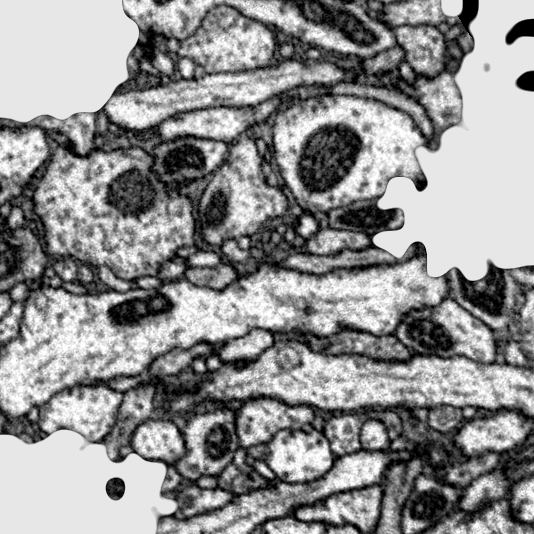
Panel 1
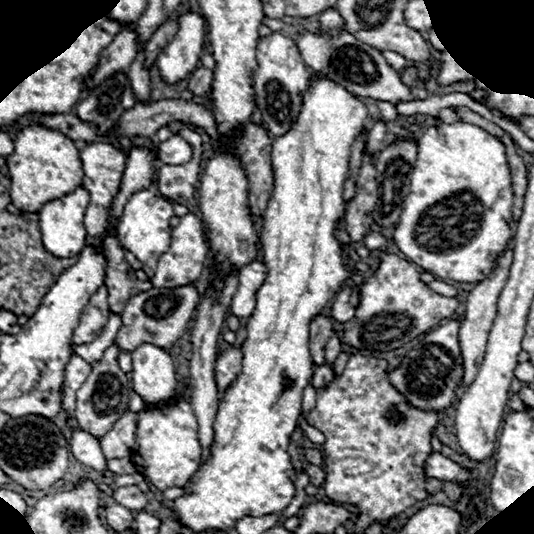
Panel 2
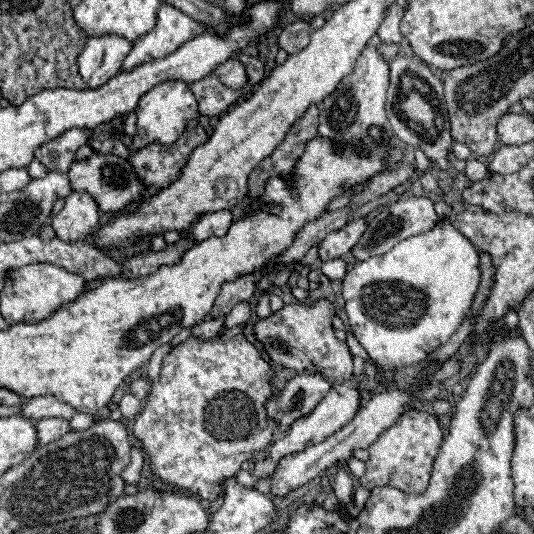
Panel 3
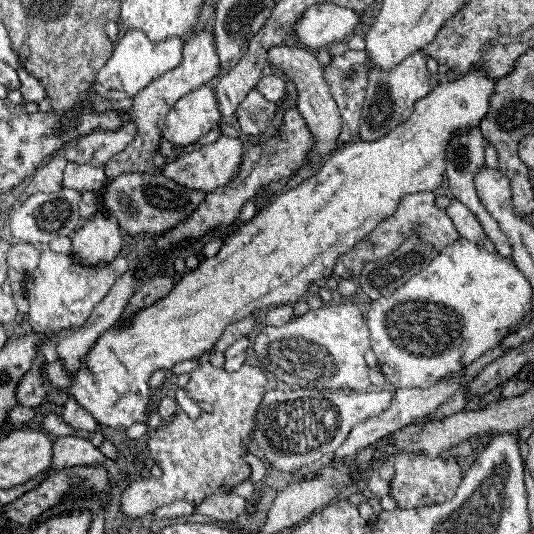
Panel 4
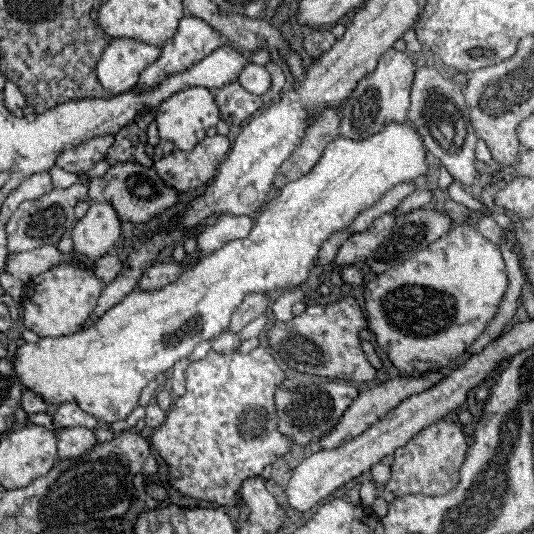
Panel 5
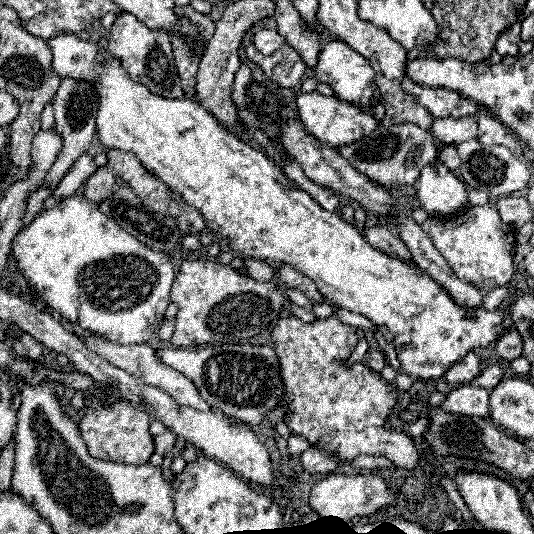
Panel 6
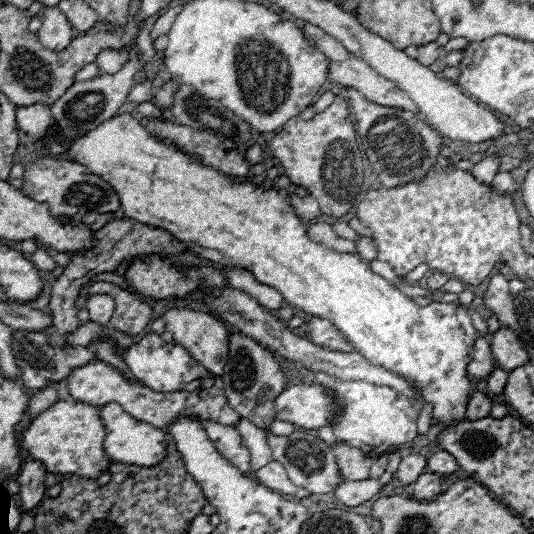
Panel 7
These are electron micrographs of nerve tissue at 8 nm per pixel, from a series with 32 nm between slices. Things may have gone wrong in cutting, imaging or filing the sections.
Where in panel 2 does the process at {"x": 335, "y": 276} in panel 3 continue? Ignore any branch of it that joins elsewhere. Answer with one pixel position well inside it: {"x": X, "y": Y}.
{"x": 374, "y": 241}

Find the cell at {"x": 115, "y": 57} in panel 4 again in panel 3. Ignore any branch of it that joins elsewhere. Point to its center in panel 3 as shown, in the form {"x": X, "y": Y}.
{"x": 102, "y": 59}

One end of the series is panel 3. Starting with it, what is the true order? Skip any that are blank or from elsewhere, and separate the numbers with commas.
3, 1, 5, 2, 7, 6, 4

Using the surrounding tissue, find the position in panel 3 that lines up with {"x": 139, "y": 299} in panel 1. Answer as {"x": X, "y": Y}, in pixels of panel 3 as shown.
{"x": 161, "y": 334}

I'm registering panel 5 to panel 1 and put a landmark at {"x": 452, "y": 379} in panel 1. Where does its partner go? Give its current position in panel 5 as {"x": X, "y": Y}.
{"x": 350, "y": 64}

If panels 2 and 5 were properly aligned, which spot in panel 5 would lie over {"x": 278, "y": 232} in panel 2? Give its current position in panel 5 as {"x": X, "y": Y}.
{"x": 282, "y": 207}

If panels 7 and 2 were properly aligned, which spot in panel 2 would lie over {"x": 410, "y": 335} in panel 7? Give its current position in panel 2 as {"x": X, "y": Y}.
{"x": 254, "y": 450}

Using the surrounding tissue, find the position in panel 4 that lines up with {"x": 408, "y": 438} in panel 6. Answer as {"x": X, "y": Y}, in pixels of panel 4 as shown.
{"x": 134, "y": 486}

